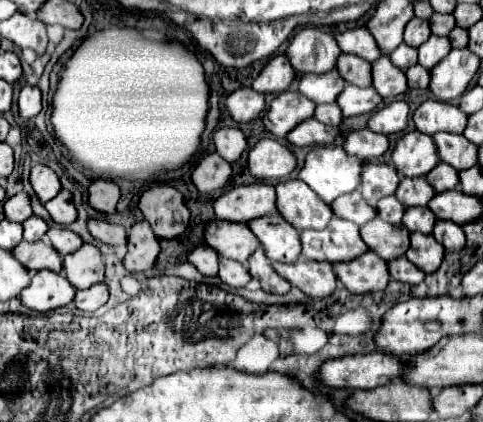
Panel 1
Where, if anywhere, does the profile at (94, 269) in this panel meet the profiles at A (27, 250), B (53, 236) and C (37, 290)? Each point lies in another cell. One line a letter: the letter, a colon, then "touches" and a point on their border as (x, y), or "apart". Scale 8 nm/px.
A: touches (61, 264)
B: touches (73, 251)
C: touches (68, 281)

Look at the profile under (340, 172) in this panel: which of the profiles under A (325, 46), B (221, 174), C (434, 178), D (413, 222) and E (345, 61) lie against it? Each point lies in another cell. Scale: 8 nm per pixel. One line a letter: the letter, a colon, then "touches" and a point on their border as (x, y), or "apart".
A: apart
B: apart
C: apart
D: apart
E: apart

